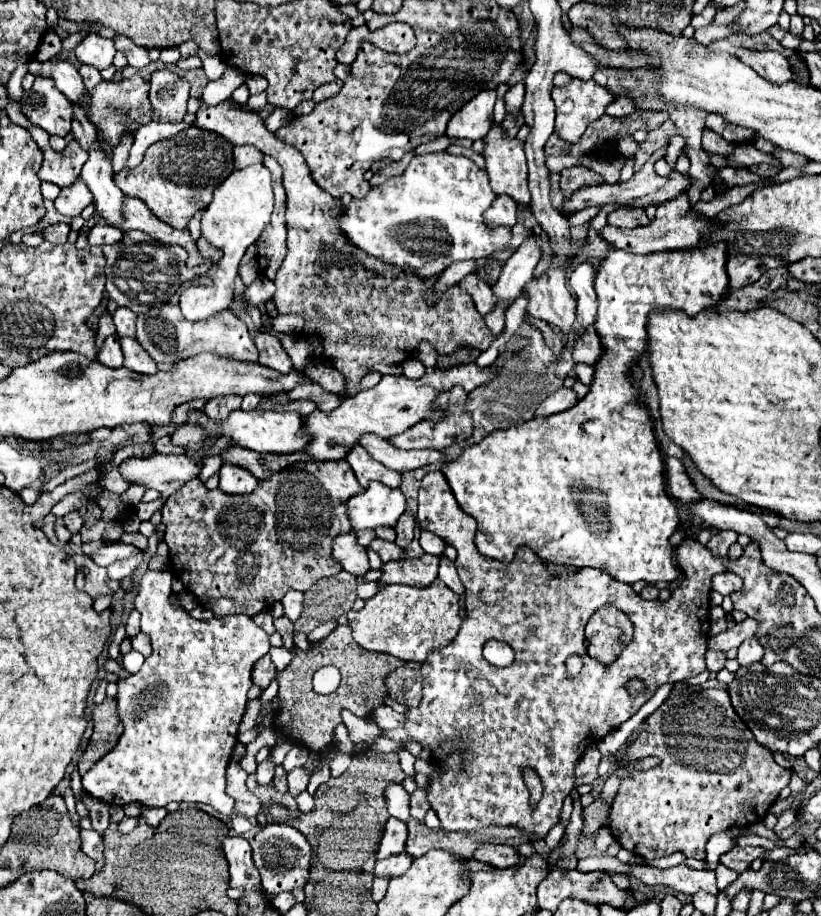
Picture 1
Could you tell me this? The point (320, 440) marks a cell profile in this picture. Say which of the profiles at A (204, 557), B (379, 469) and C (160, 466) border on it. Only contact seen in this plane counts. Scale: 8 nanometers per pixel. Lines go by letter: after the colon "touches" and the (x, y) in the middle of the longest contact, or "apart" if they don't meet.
A: touches (328, 459)
B: touches (349, 448)
C: apart

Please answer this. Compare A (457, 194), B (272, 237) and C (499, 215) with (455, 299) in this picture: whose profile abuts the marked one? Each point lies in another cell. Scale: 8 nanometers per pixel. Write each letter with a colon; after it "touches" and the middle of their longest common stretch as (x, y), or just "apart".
A: touches (374, 255)
B: touches (285, 209)
C: apart

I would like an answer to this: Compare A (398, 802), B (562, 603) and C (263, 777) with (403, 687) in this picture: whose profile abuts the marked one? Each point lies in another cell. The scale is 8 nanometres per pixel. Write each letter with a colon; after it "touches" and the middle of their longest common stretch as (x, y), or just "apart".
A: apart
B: touches (422, 688)
C: apart

